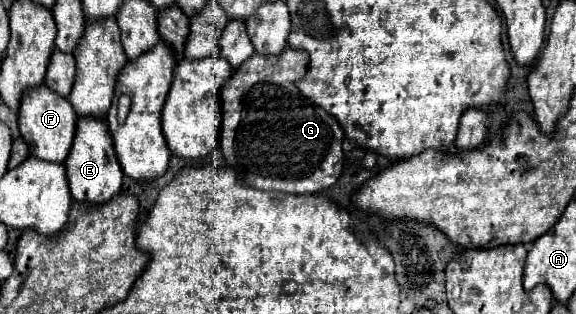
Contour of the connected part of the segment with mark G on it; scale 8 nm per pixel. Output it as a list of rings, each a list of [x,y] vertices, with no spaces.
[[[289,46],[281,56],[257,56],[255,52],[233,70],[229,84],[221,88],[221,148],[227,164],[235,168],[247,184],[253,184],[253,188],[315,194],[333,186],[341,176],[341,126],[295,86],[295,82],[305,76],[307,60],[307,52]]]

